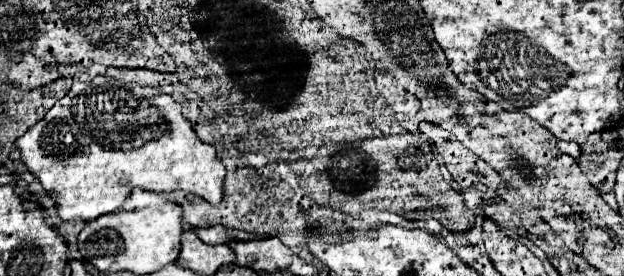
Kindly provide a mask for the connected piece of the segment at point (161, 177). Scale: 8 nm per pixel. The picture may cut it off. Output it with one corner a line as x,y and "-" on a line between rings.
96,76
90,82
80,82
80,92
70,94
68,98
68,104
56,102
44,120
16,140
16,146
22,152
22,162
58,202
56,212
62,220
84,218
90,222
102,214
114,212
136,186
150,192
186,190
210,204
220,204
224,196
226,168
216,158
214,146
196,136
192,124
182,116
180,104
168,94
150,86
116,84
114,78

